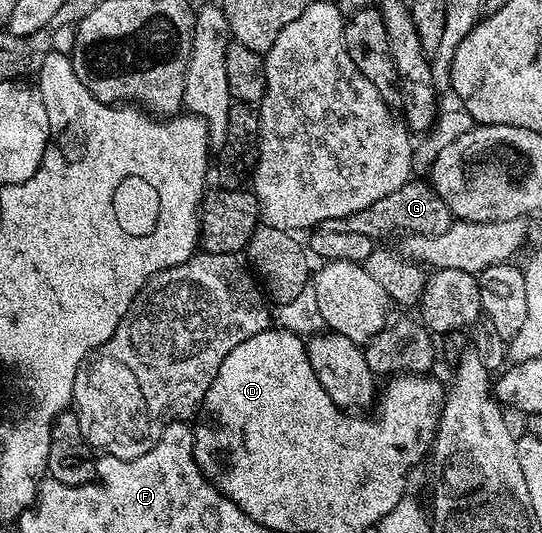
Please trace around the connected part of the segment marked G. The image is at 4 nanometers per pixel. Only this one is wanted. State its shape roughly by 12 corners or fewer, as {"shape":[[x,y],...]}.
{"shape":[[430,182],[392,194],[325,227],[374,241],[441,235],[454,220]]}

